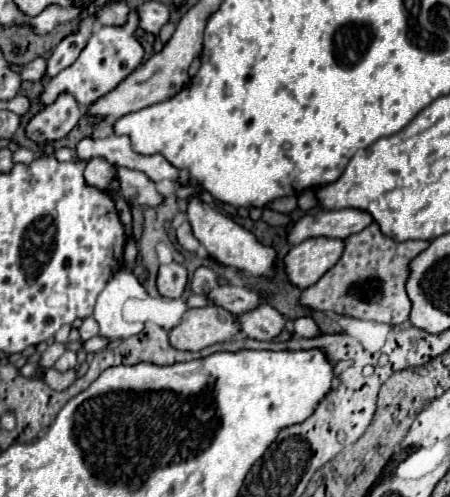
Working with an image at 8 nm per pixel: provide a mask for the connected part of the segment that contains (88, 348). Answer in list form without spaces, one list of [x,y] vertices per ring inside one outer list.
[[[94,336],[94,338],[90,338],[90,340],[86,340],[86,342],[82,344],[82,350],[90,354],[90,352],[98,352],[98,350],[102,350],[106,344],[108,344],[108,338]]]

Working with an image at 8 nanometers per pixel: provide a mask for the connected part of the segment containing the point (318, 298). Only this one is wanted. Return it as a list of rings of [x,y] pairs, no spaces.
[[[372,224],[344,240],[344,254],[340,256],[340,260],[314,286],[302,290],[300,304],[314,310],[332,310],[336,314],[384,322],[390,326],[404,324],[412,306],[404,290],[404,282],[408,278],[408,264],[426,246],[428,242],[420,240],[394,242],[392,238],[382,236],[380,228]]]

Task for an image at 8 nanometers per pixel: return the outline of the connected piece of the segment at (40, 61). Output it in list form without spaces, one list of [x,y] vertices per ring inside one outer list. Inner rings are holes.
[[[36,58],[28,64],[22,64],[22,66],[16,66],[16,64],[10,64],[10,68],[20,74],[22,80],[32,80],[32,82],[40,82],[42,76],[44,76],[44,70],[46,70],[46,60],[44,58]]]

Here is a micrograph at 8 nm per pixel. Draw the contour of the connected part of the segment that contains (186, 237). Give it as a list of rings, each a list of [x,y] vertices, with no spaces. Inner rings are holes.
[[[182,222],[182,224],[176,228],[176,238],[178,238],[178,244],[180,244],[186,252],[198,252],[200,242],[194,238],[188,222]]]

